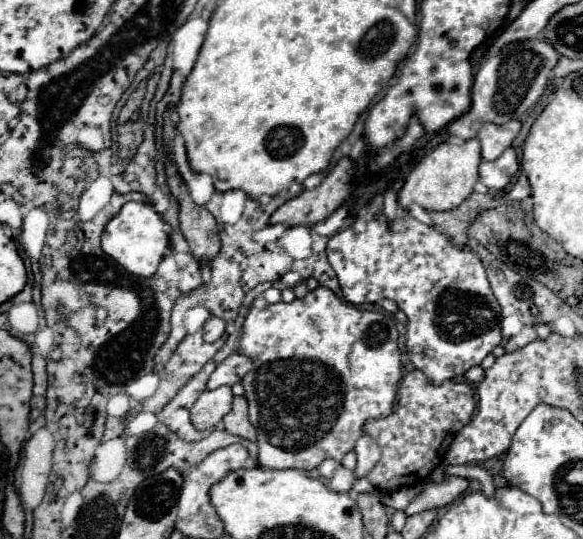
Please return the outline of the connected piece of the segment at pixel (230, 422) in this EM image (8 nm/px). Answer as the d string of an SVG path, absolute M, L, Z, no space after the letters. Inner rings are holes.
M236 396L232 410L224 416L224 428L230 434L236 434L244 440L256 440L258 430L254 428L254 424L248 418L248 400L246 396Z

